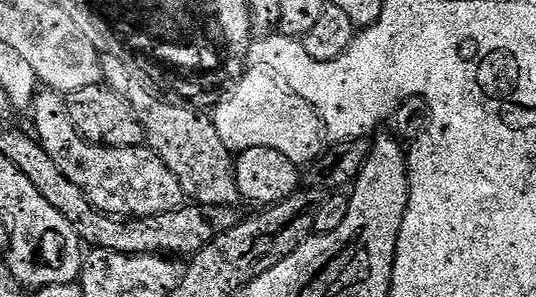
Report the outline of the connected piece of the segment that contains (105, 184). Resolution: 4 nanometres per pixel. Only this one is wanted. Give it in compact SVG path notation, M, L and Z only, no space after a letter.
M41 89L36 92L31 106L33 113L32 134L35 136L41 148L59 165L59 173L67 177L67 181L75 181L79 189L91 202L93 206L105 215L158 215L174 211L176 207L186 202L185 190L179 185L175 173L167 169L167 165L156 155L149 146L121 147L121 146L97 146L86 142L85 138L73 127L69 120L66 107L66 96L48 89Z

